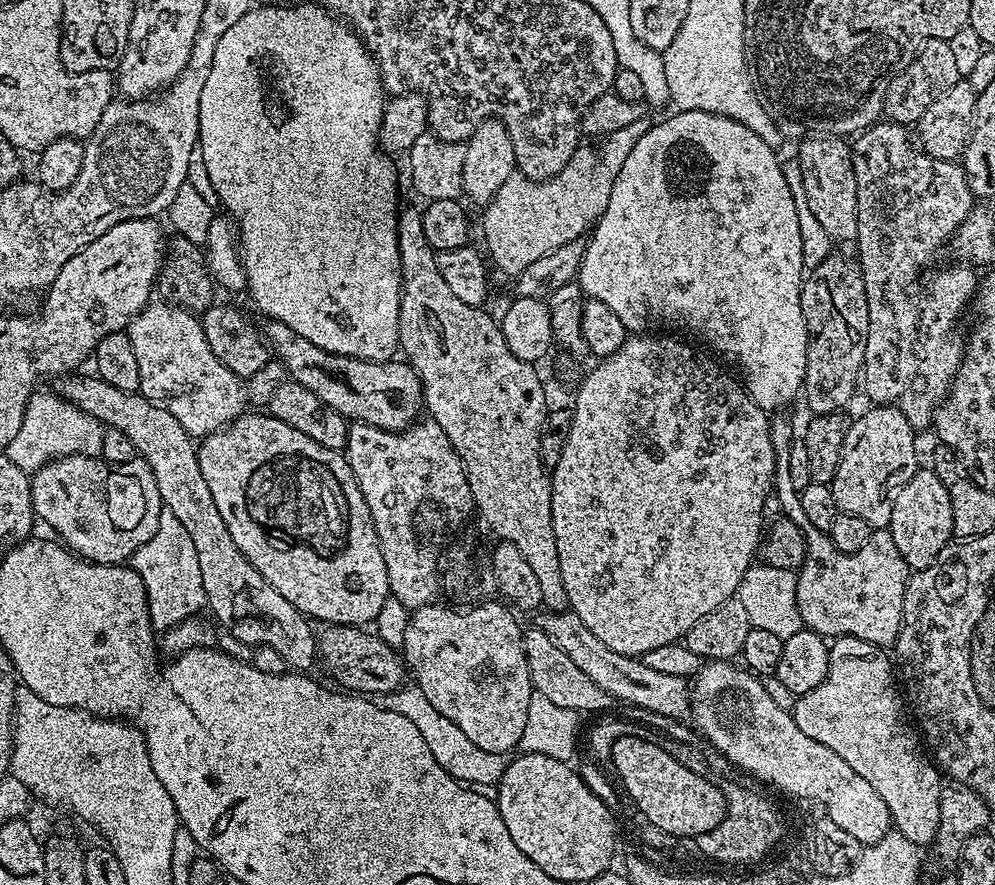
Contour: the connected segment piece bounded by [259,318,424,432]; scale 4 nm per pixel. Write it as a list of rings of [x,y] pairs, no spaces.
[[[271,318],[263,322],[265,324],[259,325],[260,334],[271,355],[283,362],[289,377],[306,386],[306,390],[318,394],[326,406],[338,410],[338,414],[350,422],[378,426],[391,432],[402,432],[417,423],[421,415],[419,412],[424,408],[424,387],[411,364],[400,358],[377,362],[334,354],[330,350],[322,350],[322,346],[314,346],[310,338],[294,334],[286,322]]]

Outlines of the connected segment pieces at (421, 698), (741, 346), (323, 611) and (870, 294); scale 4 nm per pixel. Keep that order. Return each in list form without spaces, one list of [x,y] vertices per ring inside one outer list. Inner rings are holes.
[[[415,686],[395,688],[393,692],[383,693],[378,703],[386,710],[394,710],[394,714],[402,714],[402,718],[407,718],[422,733],[422,739],[426,742],[430,754],[434,754],[438,766],[442,766],[446,774],[468,786],[499,785],[504,773],[505,757],[499,752],[478,750],[478,746],[474,746],[474,742],[470,742],[470,738],[466,738],[466,734],[462,734],[462,730],[458,730],[458,726],[450,718],[438,714],[438,710],[430,706],[426,694],[422,694],[420,688]]]
[[[698,110],[677,111],[675,115],[661,124],[653,123],[648,132],[642,134],[642,138],[638,138],[634,150],[630,150],[629,156],[626,157],[626,162],[622,162],[622,170],[618,170],[618,178],[614,178],[614,186],[610,190],[610,202],[587,237],[578,283],[583,288],[585,297],[606,302],[606,306],[610,306],[610,310],[614,310],[614,314],[622,318],[622,326],[626,326],[629,333],[683,334],[685,337],[693,336],[688,337],[693,341],[701,340],[705,349],[713,348],[708,350],[715,353],[725,365],[733,364],[728,366],[738,373],[748,391],[748,397],[763,412],[772,414],[775,413],[775,408],[784,408],[795,396],[797,399],[801,395],[806,374],[808,335],[806,322],[802,318],[800,297],[806,267],[804,268],[804,232],[800,229],[800,212],[796,209],[798,196],[797,193],[796,196],[792,193],[792,188],[788,185],[788,176],[776,157],[777,149],[762,142],[762,138],[758,138],[754,130],[742,126],[742,122],[734,122],[725,116]]]
[[[248,410],[245,411],[243,416],[240,416],[237,420],[232,421],[232,423],[225,426],[225,428],[219,428],[217,432],[209,432],[207,436],[203,437],[203,439],[199,441],[196,453],[198,454],[198,466],[202,466],[202,478],[206,478],[206,486],[210,486],[210,494],[214,497],[214,502],[218,506],[218,514],[222,514],[222,522],[226,522],[226,530],[230,530],[230,538],[234,538],[234,546],[238,546],[238,550],[242,550],[242,554],[246,554],[246,558],[258,570],[258,574],[262,574],[262,578],[266,578],[266,582],[270,582],[270,586],[274,586],[274,590],[278,590],[278,594],[282,594],[282,598],[286,598],[286,602],[290,602],[290,606],[294,606],[304,616],[311,618],[313,621],[324,620],[323,623],[325,625],[371,625],[368,623],[370,623],[371,620],[383,610],[384,603],[389,603],[390,600],[388,579],[386,578],[386,562],[382,562],[382,546],[378,546],[378,534],[374,530],[374,522],[370,518],[370,506],[366,506],[366,498],[362,498],[362,490],[358,490],[358,482],[350,470],[348,459],[344,457],[343,451],[335,452],[326,446],[318,446],[318,442],[314,442],[314,438],[310,438],[306,434],[301,434],[299,430],[294,430],[294,426],[286,426],[286,422],[278,422],[278,418],[267,415],[263,411]]]
[[[877,122],[870,128],[865,128],[863,132],[855,137],[852,144],[852,165],[854,166],[854,182],[858,182],[858,230],[854,247],[857,248],[860,269],[864,275],[864,285],[866,286],[866,314],[868,315],[868,337],[866,338],[866,354],[864,355],[864,371],[862,373],[862,392],[872,399],[871,403],[876,406],[886,408],[897,408],[910,422],[913,430],[921,430],[933,423],[936,409],[939,408],[945,396],[952,389],[952,380],[958,374],[960,363],[964,357],[965,337],[960,336],[956,327],[960,324],[960,315],[964,312],[964,307],[969,307],[970,301],[978,292],[978,276],[975,276],[973,269],[968,266],[956,266],[960,268],[940,268],[928,280],[928,285],[924,288],[924,293],[920,296],[920,275],[924,272],[924,267],[936,256],[936,251],[943,244],[947,245],[952,237],[956,235],[958,226],[966,222],[966,218],[974,207],[974,197],[968,185],[968,175],[964,173],[963,167],[959,163],[950,160],[939,160],[930,158],[924,149],[919,147],[907,127],[903,124],[893,124],[891,122]]]

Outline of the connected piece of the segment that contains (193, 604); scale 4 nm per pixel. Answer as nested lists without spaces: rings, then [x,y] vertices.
[[[163,509],[154,536],[142,545],[131,557],[130,566],[142,578],[147,594],[148,612],[153,614],[154,604],[160,604],[160,620],[157,631],[165,632],[180,621],[197,615],[206,605],[205,590],[202,587],[202,572],[199,567],[197,550],[190,534],[167,509]]]

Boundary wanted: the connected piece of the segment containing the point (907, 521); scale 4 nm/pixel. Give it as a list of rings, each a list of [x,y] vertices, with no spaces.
[[[917,467],[914,478],[902,486],[898,498],[894,498],[894,514],[886,531],[894,538],[898,551],[907,562],[909,569],[929,568],[942,554],[942,550],[953,539],[954,513],[950,510],[950,494],[942,486],[942,478],[931,467]]]

